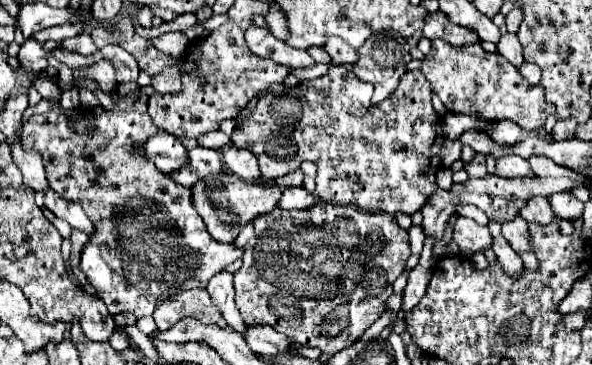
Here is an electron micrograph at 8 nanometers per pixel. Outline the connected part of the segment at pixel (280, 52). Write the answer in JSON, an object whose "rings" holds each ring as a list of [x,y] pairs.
{"rings":[[[249,25],[249,29],[245,31],[245,41],[247,41],[247,47],[251,51],[255,51],[257,57],[273,59],[275,63],[281,63],[281,65],[285,65],[289,69],[293,69],[293,67],[309,67],[309,65],[315,63],[311,59],[311,55],[307,55],[307,51],[289,47],[287,43],[275,39],[271,35],[271,31],[265,29],[265,27]]]}

